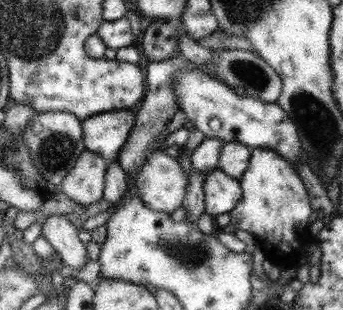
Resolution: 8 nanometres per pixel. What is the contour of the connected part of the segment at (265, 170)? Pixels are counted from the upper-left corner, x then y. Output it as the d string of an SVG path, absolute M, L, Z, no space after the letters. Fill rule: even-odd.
M251 148L248 165L239 177L241 199L237 206L229 212L229 223L235 228L247 231L266 261L279 267L300 267L296 261L305 253L307 243L314 241L311 235L298 233L294 225L304 223L312 217L308 189L304 181L278 152L268 148Z

